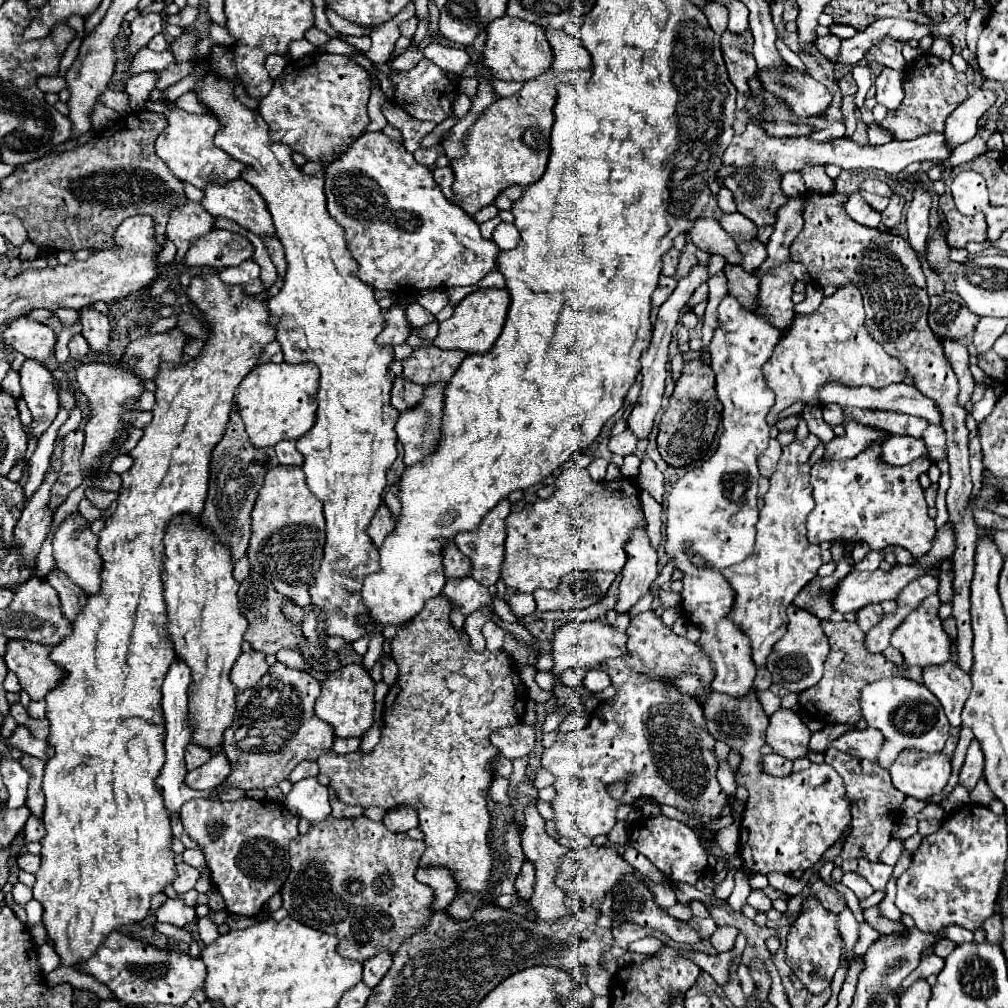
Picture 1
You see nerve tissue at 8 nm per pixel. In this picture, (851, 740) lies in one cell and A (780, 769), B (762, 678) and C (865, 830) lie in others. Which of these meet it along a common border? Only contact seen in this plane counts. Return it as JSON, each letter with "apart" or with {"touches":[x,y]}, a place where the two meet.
{"A":"apart","B":"apart","C":{"touches":[851,754]}}

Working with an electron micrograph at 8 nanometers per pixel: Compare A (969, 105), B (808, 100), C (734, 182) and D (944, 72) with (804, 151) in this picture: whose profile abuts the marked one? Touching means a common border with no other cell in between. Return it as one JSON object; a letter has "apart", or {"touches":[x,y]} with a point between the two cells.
{"A":{"touches":[945,141]},"B":"apart","C":{"touches":[760,167]},"D":{"touches":[918,136]}}

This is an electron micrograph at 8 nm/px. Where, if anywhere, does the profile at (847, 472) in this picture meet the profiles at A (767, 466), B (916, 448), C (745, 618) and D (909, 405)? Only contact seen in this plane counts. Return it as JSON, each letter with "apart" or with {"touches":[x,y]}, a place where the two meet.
{"A":"apart","B":{"touches":[896,465]},"C":{"touches":[811,511]},"D":"apart"}

